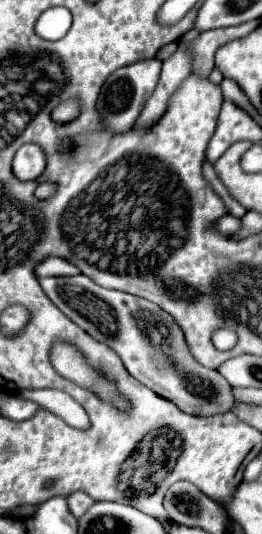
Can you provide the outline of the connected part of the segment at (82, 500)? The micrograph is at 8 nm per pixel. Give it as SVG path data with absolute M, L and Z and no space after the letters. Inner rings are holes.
M75 492L75 494L71 494L71 496L67 498L67 506L69 506L69 510L71 510L71 514L73 514L75 518L81 518L91 504L93 504L93 498L89 498L89 496L83 494L83 492Z

